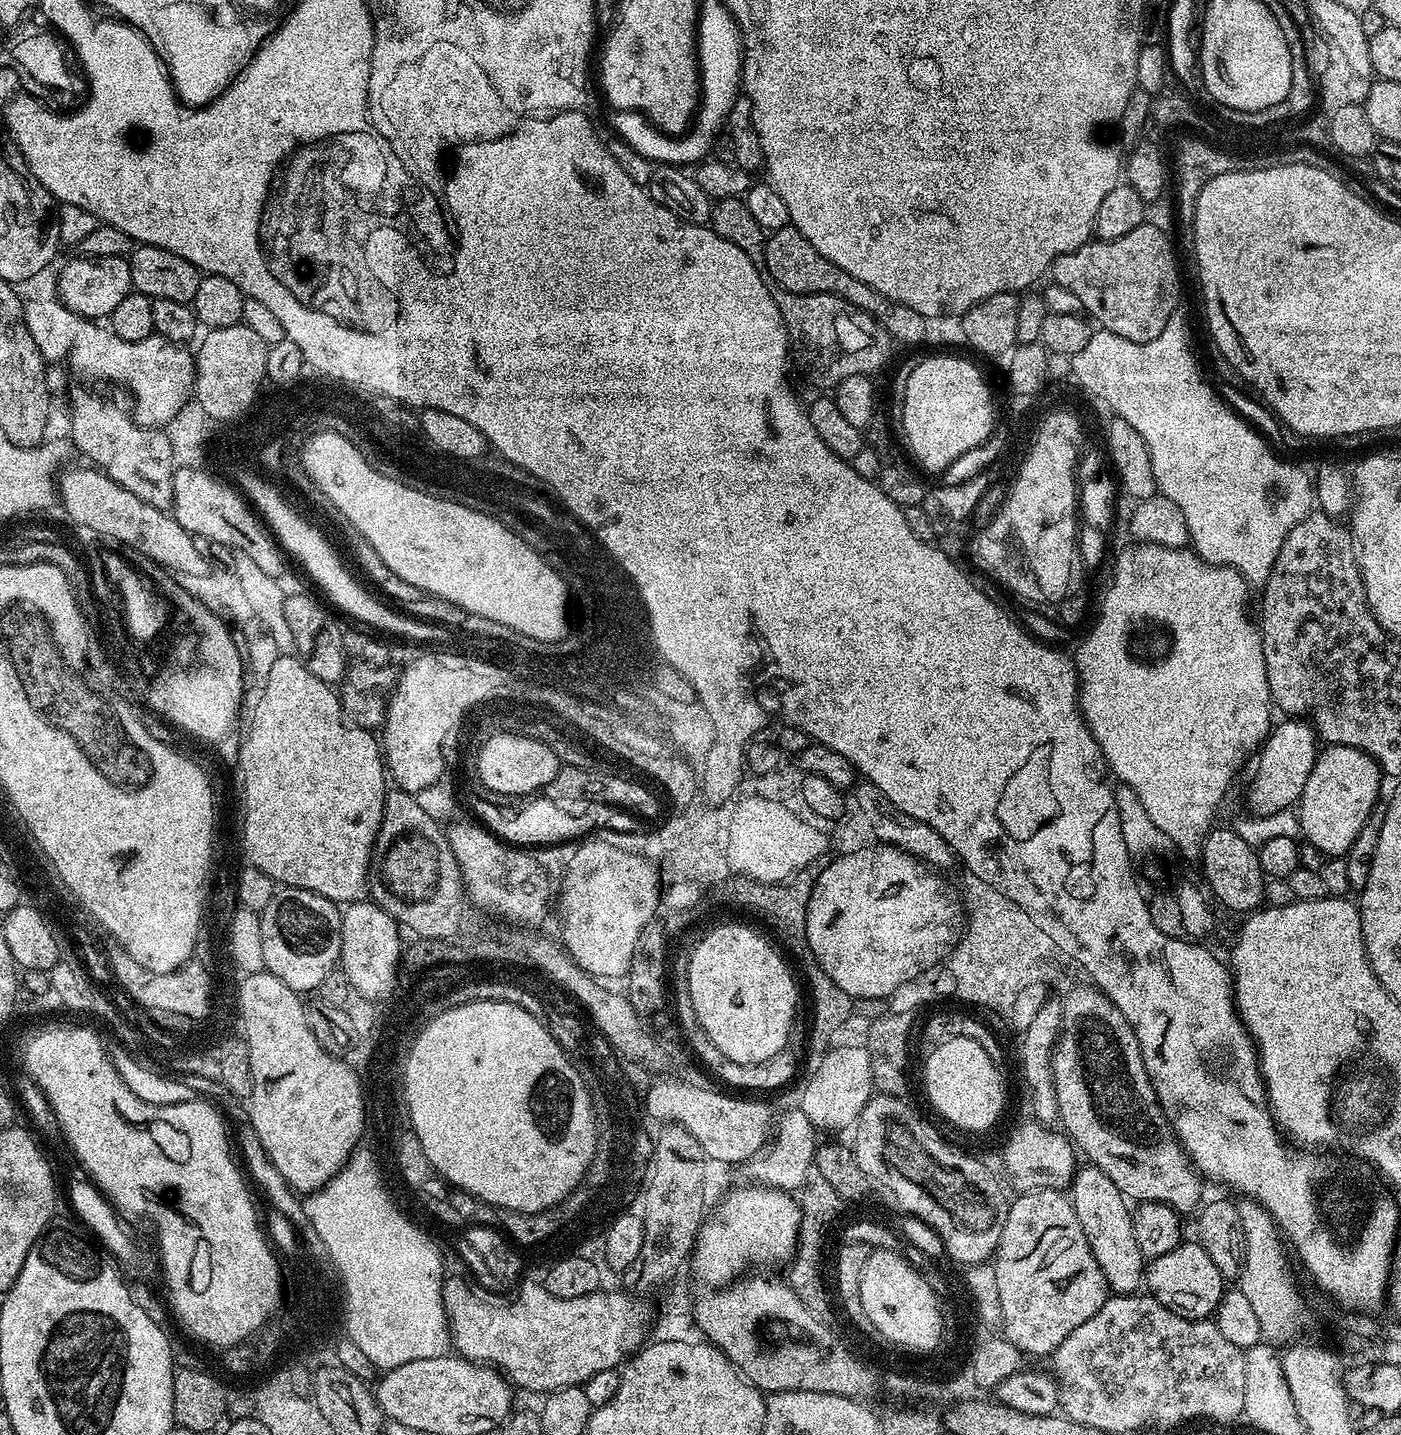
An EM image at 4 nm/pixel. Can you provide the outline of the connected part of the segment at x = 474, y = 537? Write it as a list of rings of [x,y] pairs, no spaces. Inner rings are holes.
[[[321,430],[309,439],[312,441],[312,445],[306,450],[306,466],[304,467],[307,476],[316,483],[319,495],[321,497],[324,495],[325,498],[333,504],[333,509],[343,515],[344,518],[349,520],[350,524],[356,527],[362,539],[365,539],[366,542],[377,551],[378,558],[382,558],[382,561],[394,574],[398,574],[398,577],[420,588],[421,591],[429,597],[437,600],[445,600],[448,604],[466,610],[470,614],[480,615],[482,618],[488,618],[492,622],[501,623],[502,626],[509,627],[510,630],[516,631],[518,635],[526,635],[532,639],[541,640],[544,643],[555,643],[569,635],[568,600],[570,602],[570,592],[564,583],[563,577],[544,560],[543,556],[540,556],[539,553],[532,549],[523,538],[512,529],[506,527],[500,520],[497,520],[495,516],[479,512],[476,509],[467,508],[464,505],[459,505],[458,502],[444,500],[442,497],[431,496],[422,490],[410,489],[410,487],[403,485],[402,482],[395,481],[394,478],[379,473],[354,445],[349,444],[346,437],[343,437],[342,434],[334,431]]]

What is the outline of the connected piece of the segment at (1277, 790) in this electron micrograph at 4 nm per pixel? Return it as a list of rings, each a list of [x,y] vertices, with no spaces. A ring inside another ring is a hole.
[[[1284,718],[1281,721],[1268,733],[1268,739],[1259,749],[1260,761],[1256,764],[1252,785],[1248,788],[1248,804],[1256,816],[1274,815],[1275,812],[1291,809],[1299,801],[1318,755],[1316,730],[1307,720]]]

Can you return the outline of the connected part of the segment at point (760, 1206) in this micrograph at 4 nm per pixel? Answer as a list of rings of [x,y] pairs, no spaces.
[[[737,1186],[732,1199],[717,1203],[716,1217],[702,1223],[696,1235],[690,1268],[696,1271],[698,1279],[708,1283],[709,1289],[720,1290],[731,1285],[747,1264],[780,1264],[783,1260],[791,1261],[797,1249],[801,1226],[800,1204],[779,1188],[748,1187],[752,1188]]]

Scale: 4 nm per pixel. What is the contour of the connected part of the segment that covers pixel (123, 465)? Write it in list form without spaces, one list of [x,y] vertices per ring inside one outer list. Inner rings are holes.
[[[76,392],[72,396],[72,440],[74,448],[76,443],[77,450],[88,459],[85,461],[91,462],[111,480],[118,482],[118,486],[130,490],[130,494],[142,498],[142,502],[150,502],[150,506],[171,509],[174,494],[172,475],[176,473],[177,465],[172,464],[174,451],[164,444],[163,437],[156,435],[156,428],[141,428],[126,408],[96,392]]]

